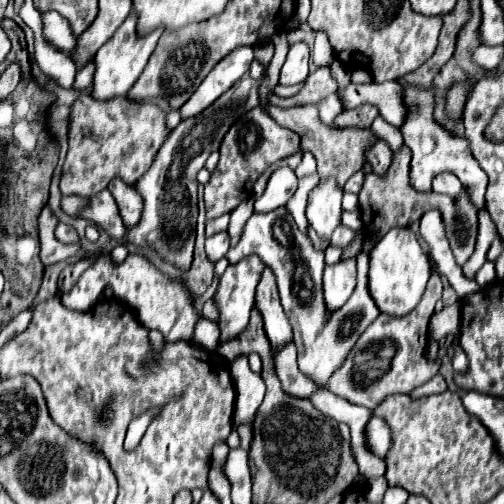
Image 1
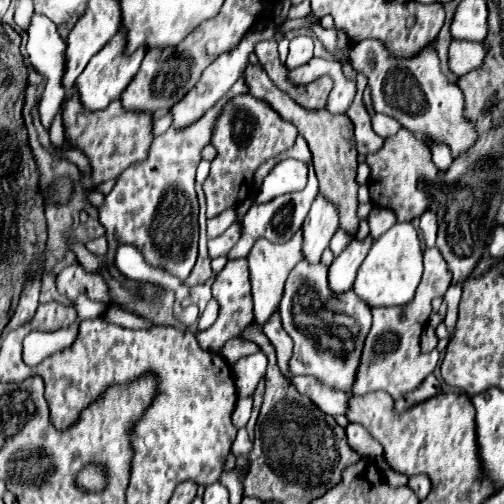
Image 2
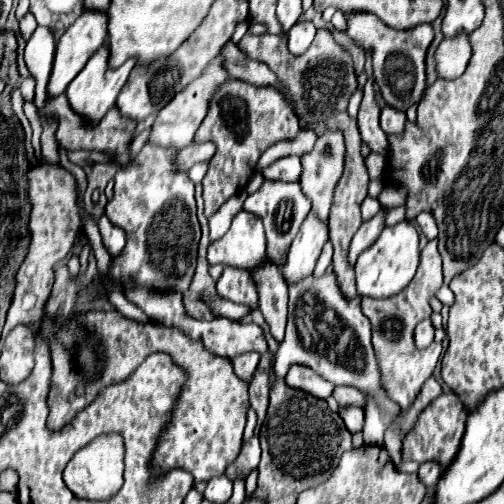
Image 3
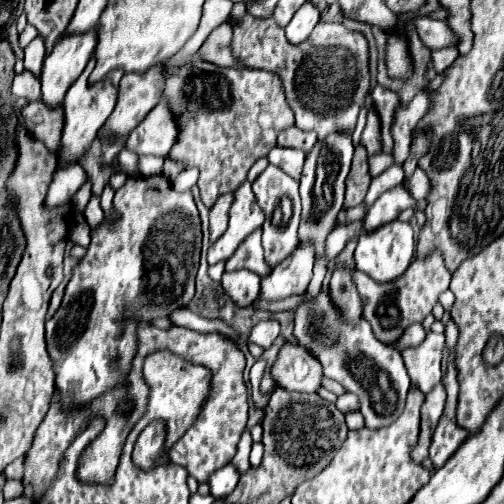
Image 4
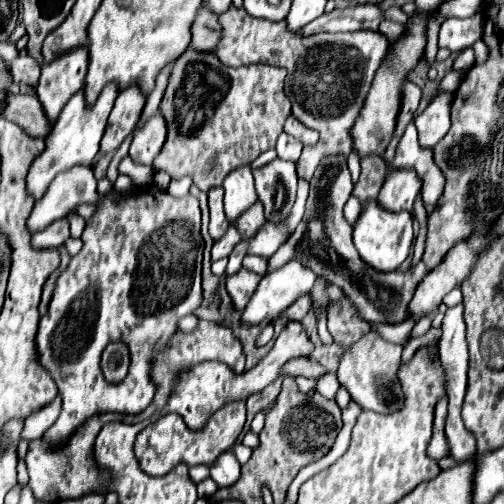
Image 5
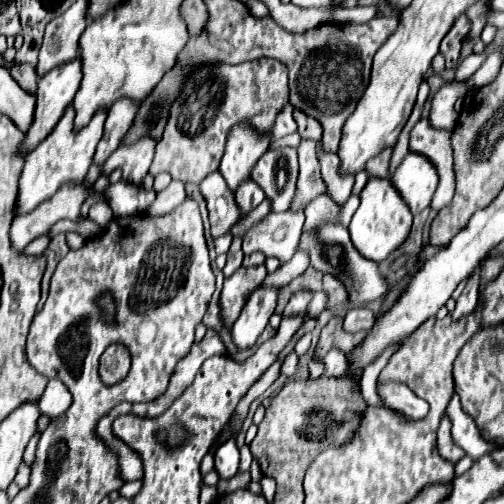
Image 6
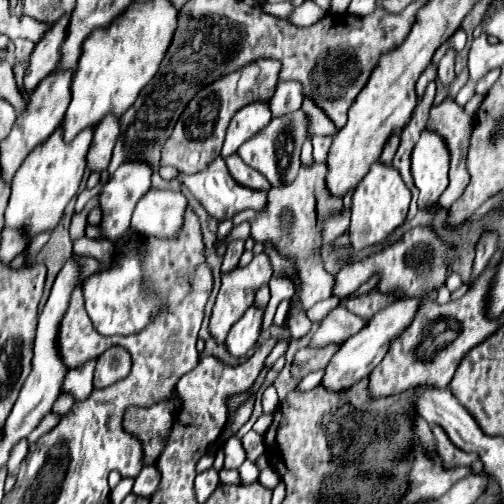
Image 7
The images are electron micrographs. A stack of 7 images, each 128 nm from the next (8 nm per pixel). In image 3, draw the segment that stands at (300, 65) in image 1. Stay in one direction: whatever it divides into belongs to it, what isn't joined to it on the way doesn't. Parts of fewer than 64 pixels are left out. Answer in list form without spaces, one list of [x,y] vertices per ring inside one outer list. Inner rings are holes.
[[[296,22],[286,34],[288,34],[290,52],[300,56],[310,48],[310,44],[314,40],[314,34],[316,34],[316,28],[314,28],[312,22]]]

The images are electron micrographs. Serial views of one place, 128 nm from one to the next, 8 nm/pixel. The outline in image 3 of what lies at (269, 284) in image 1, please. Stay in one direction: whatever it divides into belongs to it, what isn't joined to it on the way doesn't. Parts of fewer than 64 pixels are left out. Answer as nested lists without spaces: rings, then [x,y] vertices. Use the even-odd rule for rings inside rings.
[[[246,210],[234,216],[230,230],[208,248],[210,264],[224,264],[236,268],[254,268],[266,260],[266,240],[262,220]]]

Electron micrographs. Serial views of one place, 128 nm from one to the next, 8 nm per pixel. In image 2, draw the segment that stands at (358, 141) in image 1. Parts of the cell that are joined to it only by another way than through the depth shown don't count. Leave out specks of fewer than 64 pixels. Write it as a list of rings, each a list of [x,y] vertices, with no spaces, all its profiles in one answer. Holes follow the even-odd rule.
[[[248,64],[244,70],[244,80],[250,88],[250,94],[266,100],[272,108],[276,108],[276,112],[292,122],[300,136],[306,138],[310,152],[312,152],[312,162],[314,162],[314,170],[316,176],[320,180],[320,194],[324,198],[328,198],[336,210],[338,210],[338,218],[340,218],[340,230],[348,232],[350,236],[356,234],[358,230],[358,190],[354,190],[354,172],[356,172],[356,142],[354,142],[354,126],[352,120],[346,114],[332,114],[328,110],[324,112],[308,112],[304,108],[300,108],[286,92],[282,92],[280,88],[276,88],[276,84],[268,78],[268,74],[264,72],[264,68],[260,68],[260,64]]]

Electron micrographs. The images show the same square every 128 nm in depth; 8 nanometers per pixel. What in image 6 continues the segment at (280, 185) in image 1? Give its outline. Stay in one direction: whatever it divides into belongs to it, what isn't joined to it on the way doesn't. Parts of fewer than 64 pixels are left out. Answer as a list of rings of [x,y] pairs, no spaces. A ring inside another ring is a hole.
[[[286,102],[280,112],[276,114],[274,118],[274,124],[272,124],[272,140],[278,140],[290,132],[296,132],[296,122],[294,122],[294,106],[290,102]],[[302,212],[268,214],[262,222],[248,230],[248,234],[244,236],[242,250],[246,254],[264,252],[266,256],[276,256],[278,260],[288,262],[298,252],[302,224],[304,224]],[[256,232],[258,236],[254,236]]]

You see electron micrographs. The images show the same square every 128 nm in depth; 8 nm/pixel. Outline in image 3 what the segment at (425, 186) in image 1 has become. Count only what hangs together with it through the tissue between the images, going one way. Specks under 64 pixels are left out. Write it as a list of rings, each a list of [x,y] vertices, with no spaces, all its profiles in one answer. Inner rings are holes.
[[[346,12],[344,14],[348,24],[348,34],[364,48],[372,50],[372,62],[374,62],[374,76],[376,84],[380,86],[380,92],[386,100],[386,104],[408,110],[408,106],[420,102],[424,88],[426,88],[426,50],[434,38],[430,24],[418,24],[408,30],[396,30],[386,26],[378,16],[368,12]]]

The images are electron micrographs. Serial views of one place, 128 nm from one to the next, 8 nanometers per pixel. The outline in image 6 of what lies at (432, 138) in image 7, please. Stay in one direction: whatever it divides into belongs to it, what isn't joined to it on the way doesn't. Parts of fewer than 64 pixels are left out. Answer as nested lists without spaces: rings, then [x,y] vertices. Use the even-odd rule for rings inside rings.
[[[410,152],[390,180],[396,184],[396,188],[400,188],[400,194],[404,200],[408,200],[414,214],[430,206],[440,182],[436,166],[418,152]]]

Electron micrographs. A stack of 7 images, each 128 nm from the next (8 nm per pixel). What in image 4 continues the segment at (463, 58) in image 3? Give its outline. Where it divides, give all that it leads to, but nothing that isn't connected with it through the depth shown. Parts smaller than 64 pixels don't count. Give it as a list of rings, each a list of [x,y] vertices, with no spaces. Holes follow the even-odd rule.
[[[454,46],[442,48],[442,50],[434,50],[434,52],[432,52],[432,62],[434,62],[434,66],[436,66],[438,72],[446,70],[456,58],[458,58],[458,50],[456,50]]]

